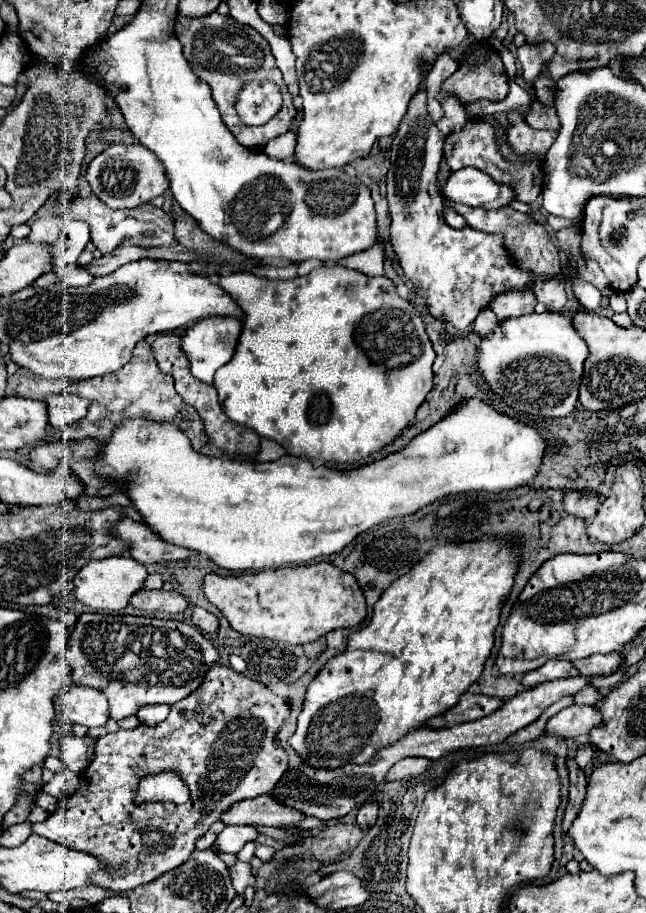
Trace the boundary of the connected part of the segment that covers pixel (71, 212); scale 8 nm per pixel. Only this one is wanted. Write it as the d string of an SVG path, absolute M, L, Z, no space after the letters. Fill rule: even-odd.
M61 194L55 216L65 218L65 220L87 222L91 228L91 242L97 246L97 250L101 254L111 254L115 250L115 246L121 242L121 238L125 238L125 236L133 238L135 244L139 244L139 246L165 246L165 244L175 242L171 216L151 204L143 204L141 208L133 208L133 210L111 210L111 208L105 208L105 204L101 204L101 200L97 200L95 194L91 194L87 198L81 198L81 196L71 198L67 194ZM147 232L151 232L151 236L143 238L143 234L147 234Z

